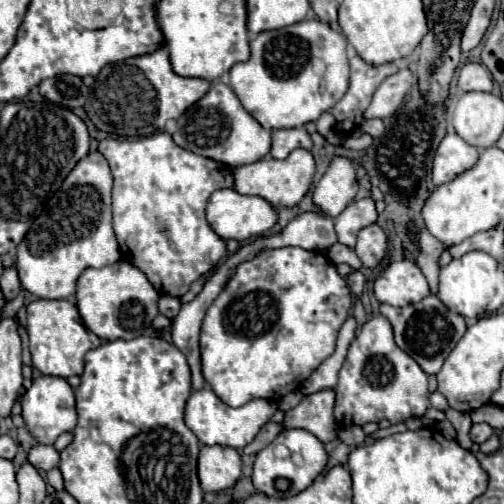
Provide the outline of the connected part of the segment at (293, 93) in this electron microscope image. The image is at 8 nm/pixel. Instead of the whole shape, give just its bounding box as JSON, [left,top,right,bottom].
[231,19,349,129]

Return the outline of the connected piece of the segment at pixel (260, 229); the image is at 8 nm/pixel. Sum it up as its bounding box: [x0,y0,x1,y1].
[207,189,277,241]

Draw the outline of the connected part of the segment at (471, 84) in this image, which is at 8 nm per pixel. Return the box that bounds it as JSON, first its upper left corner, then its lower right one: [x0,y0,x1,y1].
[457,63,493,91]

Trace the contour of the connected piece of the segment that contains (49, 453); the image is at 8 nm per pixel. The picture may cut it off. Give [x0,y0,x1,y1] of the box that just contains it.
[27,445,59,471]

